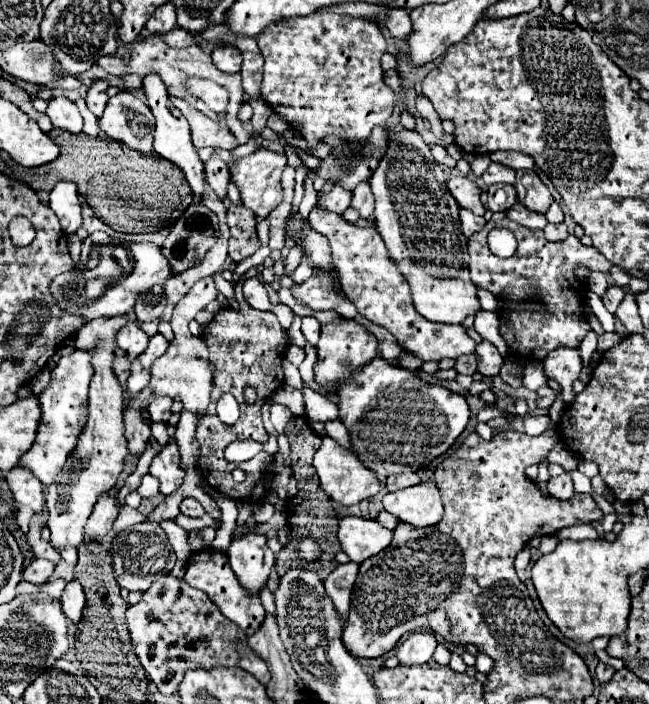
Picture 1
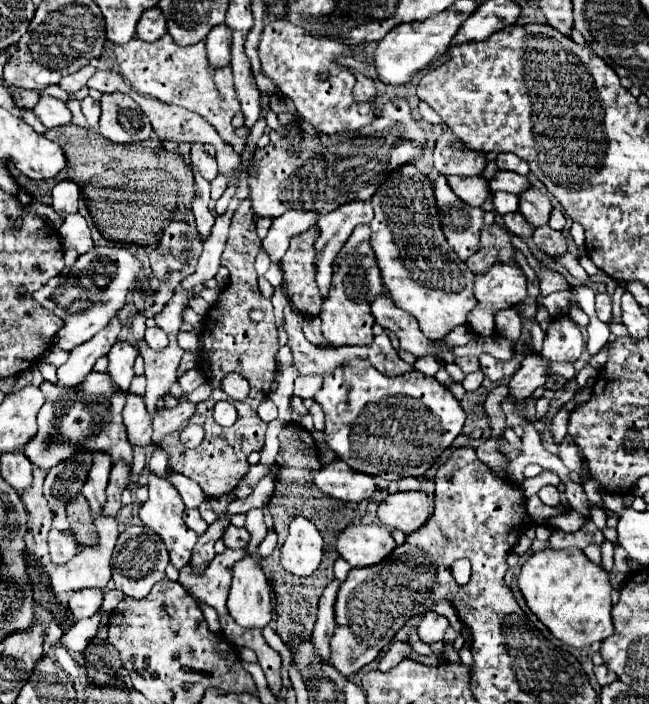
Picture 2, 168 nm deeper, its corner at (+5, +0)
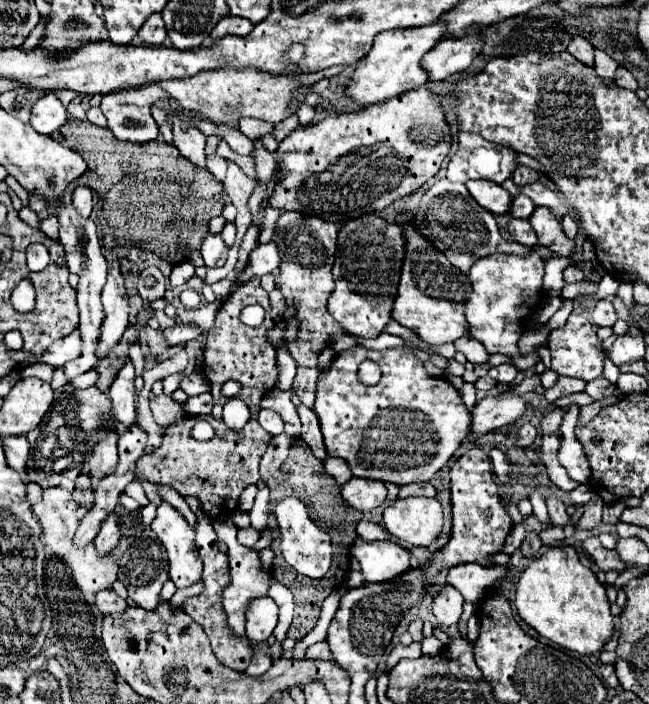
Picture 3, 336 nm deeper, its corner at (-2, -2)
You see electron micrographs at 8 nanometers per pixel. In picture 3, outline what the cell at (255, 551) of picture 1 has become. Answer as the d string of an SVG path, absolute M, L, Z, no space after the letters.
M269 597L253 599L253 603L249 603L247 609L247 625L245 625L247 639L253 643L267 641L277 625L277 611L279 609L273 599Z

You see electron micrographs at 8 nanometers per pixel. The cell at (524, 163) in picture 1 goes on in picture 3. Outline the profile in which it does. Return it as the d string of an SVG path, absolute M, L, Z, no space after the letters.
M525 165L517 167L517 171L513 173L515 185L529 185L529 183L535 183L537 179L539 179L539 173L535 169L531 169L531 167L525 167Z

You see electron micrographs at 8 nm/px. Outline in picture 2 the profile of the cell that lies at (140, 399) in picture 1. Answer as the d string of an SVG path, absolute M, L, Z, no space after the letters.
M116 461L112 465L112 473L110 473L110 483L108 483L108 505L104 507L104 515L116 515L118 509L120 509L120 495L122 491L128 487L130 483L130 473L132 473L132 467L126 463L126 461Z

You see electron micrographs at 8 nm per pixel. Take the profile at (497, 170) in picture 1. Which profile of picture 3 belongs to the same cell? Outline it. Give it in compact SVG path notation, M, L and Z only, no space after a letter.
M539 181L533 183L533 187L519 187L519 191L523 195L531 197L535 201L535 205L551 209L557 219L563 219L565 215L569 215L569 207L565 205L565 201L557 193L553 193L549 187L545 187L543 183L539 183Z

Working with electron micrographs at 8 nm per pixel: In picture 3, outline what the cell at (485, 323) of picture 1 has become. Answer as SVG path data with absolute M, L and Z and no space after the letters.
M535 251L526 256L493 253L473 263L467 275L471 283L471 293L465 301L469 335L479 343L483 343L489 355L493 353L507 355L519 371L529 371L541 361L537 347L531 353L523 355L519 351L519 339L523 335L523 321L529 319L545 299L543 265L545 265L543 259Z

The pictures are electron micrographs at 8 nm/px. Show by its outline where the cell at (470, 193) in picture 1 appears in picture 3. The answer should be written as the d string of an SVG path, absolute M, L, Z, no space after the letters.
M485 179L467 183L467 189L471 193L471 197L485 207L487 211L495 213L495 215L505 215L511 209L511 201L513 197L497 183L485 183Z

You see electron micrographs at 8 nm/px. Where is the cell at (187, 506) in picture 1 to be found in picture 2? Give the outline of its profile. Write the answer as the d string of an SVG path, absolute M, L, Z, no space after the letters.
M186 509L184 511L184 521L190 529L194 529L198 535L202 535L206 529L208 529L208 523L202 519L200 511L198 509Z

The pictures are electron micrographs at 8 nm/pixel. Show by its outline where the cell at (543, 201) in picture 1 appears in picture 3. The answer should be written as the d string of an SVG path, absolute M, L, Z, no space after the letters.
M537 207L533 211L533 215L529 217L529 223L533 225L533 229L539 237L539 245L547 247L553 253L551 257L569 259L573 255L575 243L565 237L561 223L557 219L553 219L553 215L549 215L549 211L545 211L545 207Z

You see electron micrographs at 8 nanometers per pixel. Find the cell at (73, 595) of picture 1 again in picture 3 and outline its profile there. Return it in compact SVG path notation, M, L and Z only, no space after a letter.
M113 589L99 591L95 601L97 601L97 607L103 609L103 613L123 613L127 609L127 601L121 599Z

